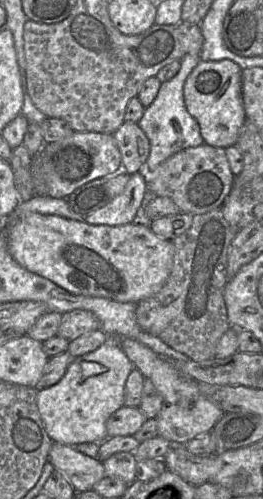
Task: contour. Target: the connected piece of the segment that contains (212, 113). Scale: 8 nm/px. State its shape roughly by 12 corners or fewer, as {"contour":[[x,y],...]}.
{"contour":[[200,61],[185,106],[204,144],[235,146],[246,121],[242,69]]}

